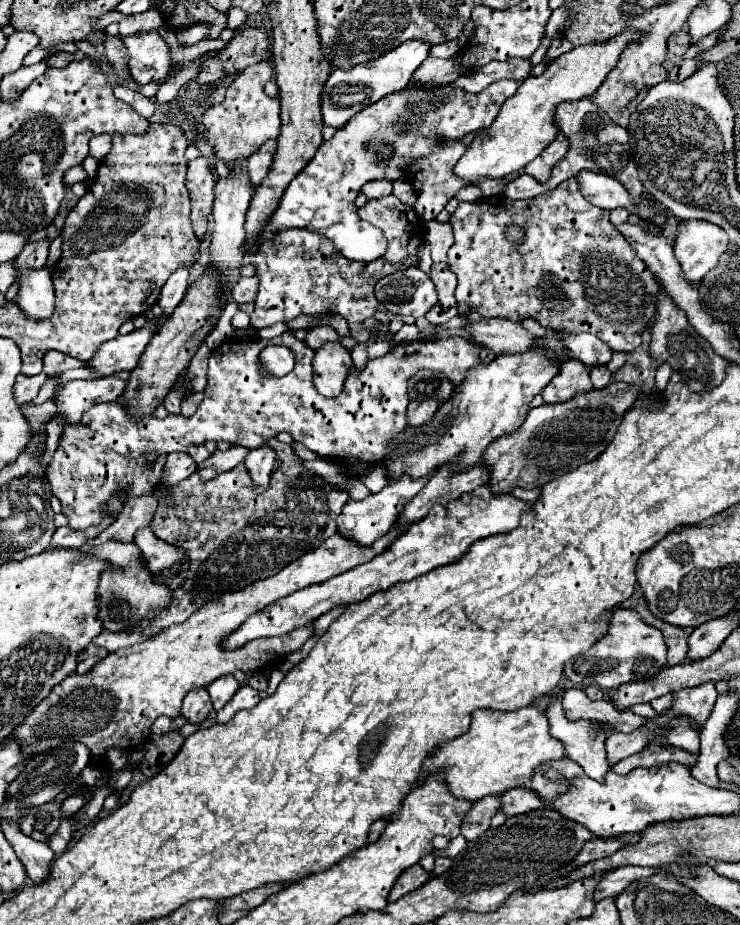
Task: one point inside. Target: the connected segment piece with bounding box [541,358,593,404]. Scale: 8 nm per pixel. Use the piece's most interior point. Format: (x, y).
(573, 379)

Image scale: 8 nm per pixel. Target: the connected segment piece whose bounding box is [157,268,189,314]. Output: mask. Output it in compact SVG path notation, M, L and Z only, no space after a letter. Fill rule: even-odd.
M181 268L177 272L173 272L167 282L163 284L163 290L161 290L161 296L159 296L159 306L165 310L165 312L173 312L175 306L183 300L185 292L187 292L187 276L189 276L189 270L187 268Z

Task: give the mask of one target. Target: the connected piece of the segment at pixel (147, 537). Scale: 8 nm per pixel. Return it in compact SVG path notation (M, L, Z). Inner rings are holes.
M149 526L135 532L135 544L145 554L147 566L153 574L159 574L163 568L169 568L175 562L181 562L185 558L185 552L181 548L159 540Z

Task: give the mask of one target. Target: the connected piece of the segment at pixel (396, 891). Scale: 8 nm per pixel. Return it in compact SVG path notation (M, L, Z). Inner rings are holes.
M415 864L413 868L407 868L407 870L397 878L397 882L393 884L391 894L389 894L387 900L389 900L389 902L395 902L395 900L399 900L403 894L421 888L421 884L425 884L427 880L429 880L429 872L425 872L425 870L421 868L421 864Z

